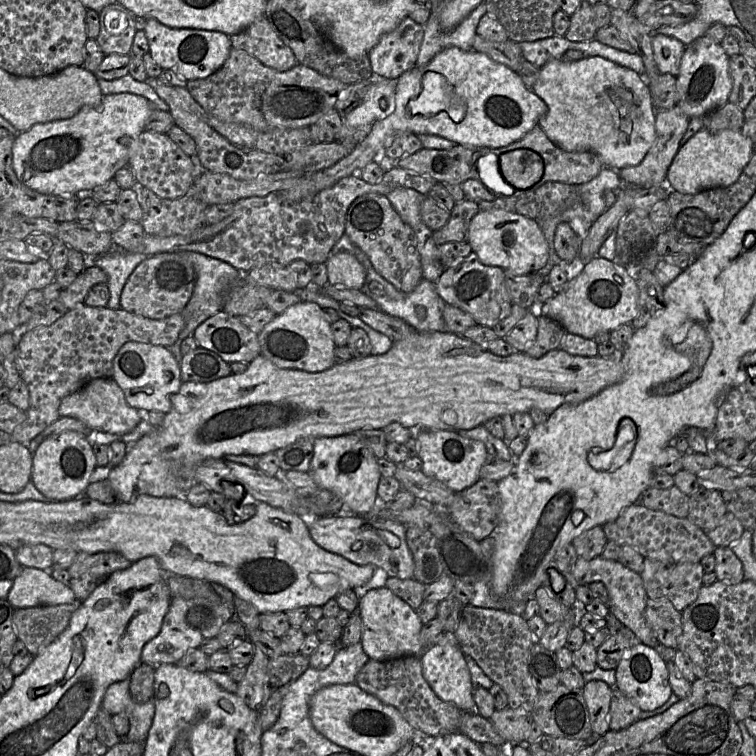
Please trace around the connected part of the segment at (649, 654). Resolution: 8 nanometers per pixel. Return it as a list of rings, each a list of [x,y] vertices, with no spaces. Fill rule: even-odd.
[[[636,643],[623,654],[615,668],[616,688],[642,711],[655,710],[672,695],[667,661],[653,647]]]

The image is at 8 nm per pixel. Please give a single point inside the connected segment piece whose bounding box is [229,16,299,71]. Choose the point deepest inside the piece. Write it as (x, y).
(259, 40)

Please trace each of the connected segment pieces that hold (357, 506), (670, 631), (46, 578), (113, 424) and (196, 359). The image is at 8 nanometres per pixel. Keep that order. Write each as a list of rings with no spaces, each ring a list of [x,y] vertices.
[[[345,434],[335,437],[317,437],[314,439],[314,453],[310,465],[310,474],[319,488],[329,490],[336,494],[342,501],[343,507],[336,516],[352,514],[369,514],[377,498],[377,487],[381,473],[377,465],[377,458],[355,434]]]
[[[648,599],[646,617],[659,644],[678,649],[679,637],[682,633],[682,612],[677,611],[667,599]]]
[[[24,567],[13,580],[6,599],[17,609],[68,604],[76,598],[68,585],[55,580],[47,571]]]
[[[97,378],[83,388],[62,399],[59,406],[60,416],[72,417],[93,430],[94,437],[100,433],[124,435],[136,428],[142,421],[140,411],[129,406],[123,390],[112,378]]]
[[[201,347],[182,355],[179,364],[182,382],[211,382],[232,374],[230,363]]]

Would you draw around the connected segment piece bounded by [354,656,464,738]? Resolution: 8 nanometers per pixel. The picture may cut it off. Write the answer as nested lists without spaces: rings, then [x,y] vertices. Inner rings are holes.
[[[402,656],[386,661],[369,659],[357,673],[354,683],[383,703],[395,707],[416,732],[423,736],[436,738],[460,731],[460,720],[464,712],[435,694],[423,676],[419,656]]]

